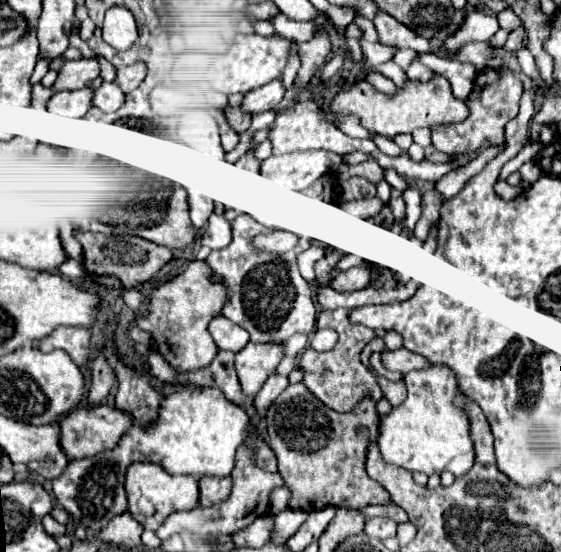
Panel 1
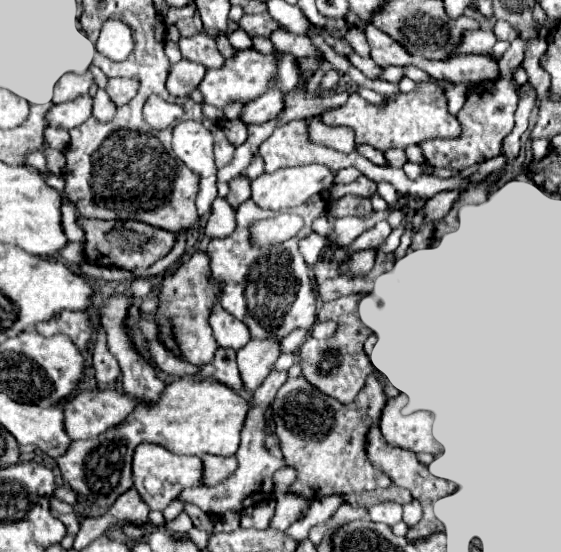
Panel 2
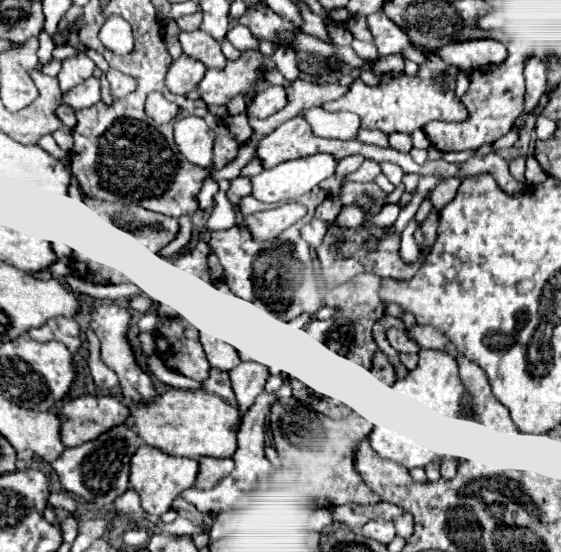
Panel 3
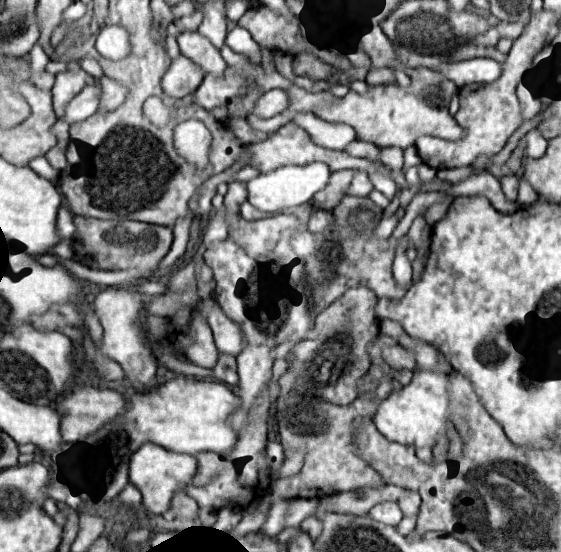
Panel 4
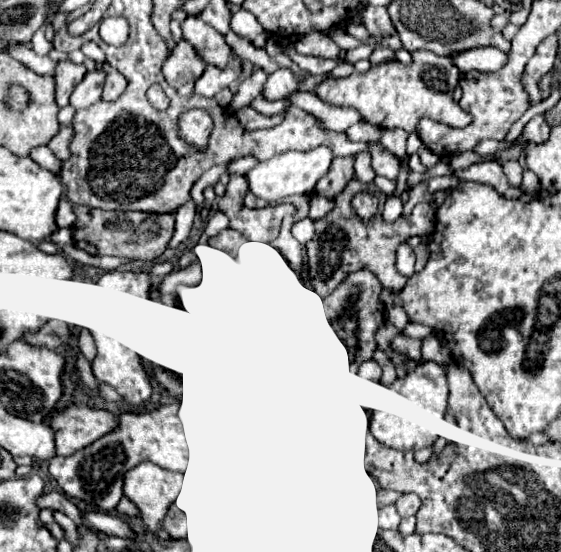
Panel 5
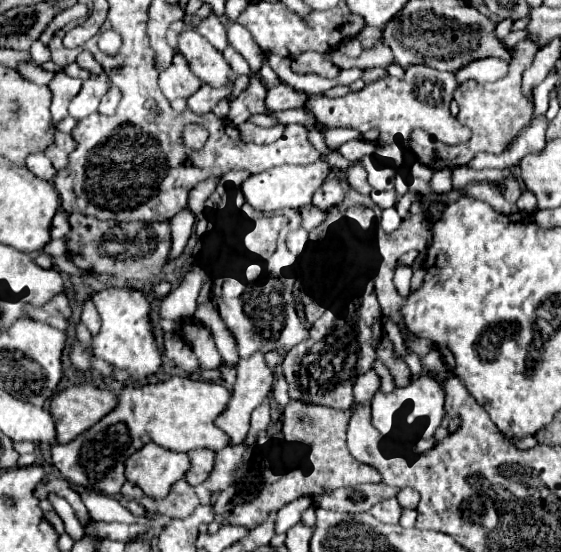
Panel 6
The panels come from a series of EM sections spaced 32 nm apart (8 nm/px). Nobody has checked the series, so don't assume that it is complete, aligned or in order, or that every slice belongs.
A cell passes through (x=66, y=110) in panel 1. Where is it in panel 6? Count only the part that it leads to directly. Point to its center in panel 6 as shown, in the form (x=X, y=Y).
(x=86, y=103)

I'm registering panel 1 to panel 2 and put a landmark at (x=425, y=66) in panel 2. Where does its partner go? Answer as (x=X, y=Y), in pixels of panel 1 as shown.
(x=431, y=50)

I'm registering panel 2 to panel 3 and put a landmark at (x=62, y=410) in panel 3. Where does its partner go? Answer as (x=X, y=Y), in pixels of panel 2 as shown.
(x=64, y=405)

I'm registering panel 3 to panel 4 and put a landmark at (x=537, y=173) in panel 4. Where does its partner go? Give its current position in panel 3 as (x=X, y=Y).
(x=545, y=155)

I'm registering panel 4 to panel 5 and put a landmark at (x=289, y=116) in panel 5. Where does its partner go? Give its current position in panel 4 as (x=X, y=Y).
(x=285, y=132)

